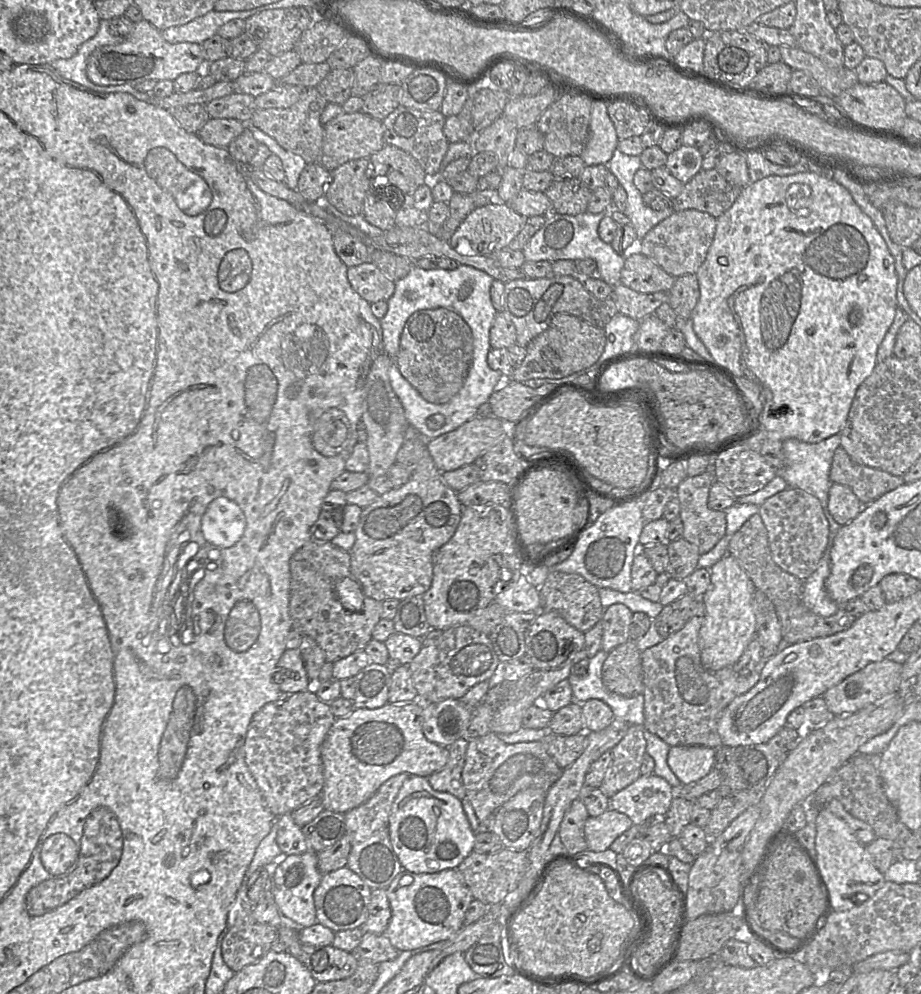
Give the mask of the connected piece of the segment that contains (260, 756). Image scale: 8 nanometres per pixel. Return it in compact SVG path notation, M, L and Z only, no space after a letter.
M311 690L282 692L277 700L253 715L244 744L245 761L267 808L277 818L293 812L322 791L321 745L335 721L330 706Z

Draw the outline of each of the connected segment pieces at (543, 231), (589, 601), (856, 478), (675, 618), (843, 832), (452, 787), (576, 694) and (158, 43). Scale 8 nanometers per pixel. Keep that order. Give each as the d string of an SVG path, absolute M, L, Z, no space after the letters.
M613 202L603 212L592 214L588 211L578 215L559 214L551 210L546 213L542 227L531 237L522 249L526 261L555 261L592 259L598 266L598 277L614 286L620 283L620 273L625 256L618 254L610 244L604 242L598 234L598 227L604 216L610 216L619 208Z
M551 572L544 583L538 587L541 610L558 613L567 623L585 633L601 621L604 607L601 604L596 586L576 573Z
M842 447L833 454L829 478L848 486L862 504L871 503L904 483L903 477L854 462Z
M688 593L672 603L663 606L653 623L658 633L666 638L679 631L694 616L704 616L702 597L693 597Z
M823 807L816 820L814 861L826 886L831 913L844 911L865 902L886 882L883 873L870 861L866 848L854 835L851 828L839 817Z
M461 738L446 747L449 751L449 759L445 767L427 779L433 789L447 792L459 800L466 798L466 790L462 780L462 771L465 764L465 756L469 740Z
M602 649L588 660L585 674L570 674L568 677L574 701L582 704L589 699L619 701L625 698L608 691L601 679L602 666L608 653Z
M144 19L134 23L132 31L116 45L97 48L89 57L86 73L95 84L131 85L144 81L174 81L178 76L190 72L202 72L207 62L200 44L170 44L164 40L161 31Z

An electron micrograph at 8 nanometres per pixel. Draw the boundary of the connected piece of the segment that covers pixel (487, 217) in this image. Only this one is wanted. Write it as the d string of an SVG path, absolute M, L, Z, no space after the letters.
M494 199L484 206L476 207L459 225L448 242L462 255L490 255L508 247L524 227L526 218L514 211L508 204Z

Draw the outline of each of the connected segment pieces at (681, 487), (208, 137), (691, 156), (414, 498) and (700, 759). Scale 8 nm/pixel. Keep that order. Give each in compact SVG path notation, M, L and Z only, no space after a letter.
M704 472L698 476L685 478L676 488L680 504L680 519L683 524L682 538L694 545L699 554L709 552L726 534L726 517L724 511L708 508L708 495L716 482L714 472Z
M210 118L197 136L206 144L227 148L232 140L247 128L247 123L235 119Z
M682 145L667 154L665 168L683 184L702 170L703 156L698 148Z
M423 444L423 456L412 469L411 478L362 508L353 532L356 540L348 552L351 573L363 594L384 601L425 593L432 583L433 554L455 533L462 509L457 492L443 481Z
M671 746L667 763L681 784L689 784L704 776L715 766L716 749L706 746Z

